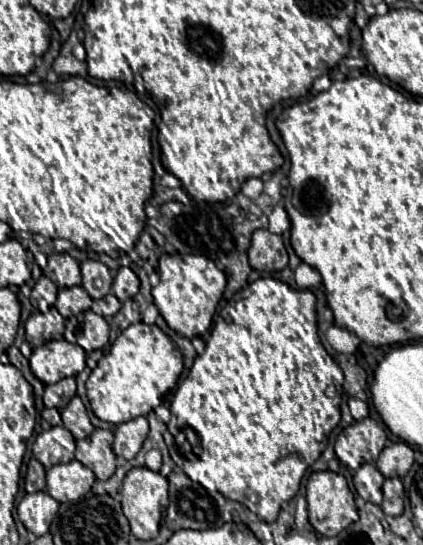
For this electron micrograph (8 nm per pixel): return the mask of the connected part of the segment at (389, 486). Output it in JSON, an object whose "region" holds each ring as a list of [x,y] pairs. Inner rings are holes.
{"region":[[[386,479],[382,485],[384,491],[384,501],[382,501],[382,509],[388,515],[402,515],[404,511],[404,487],[402,487],[401,479]]]}

